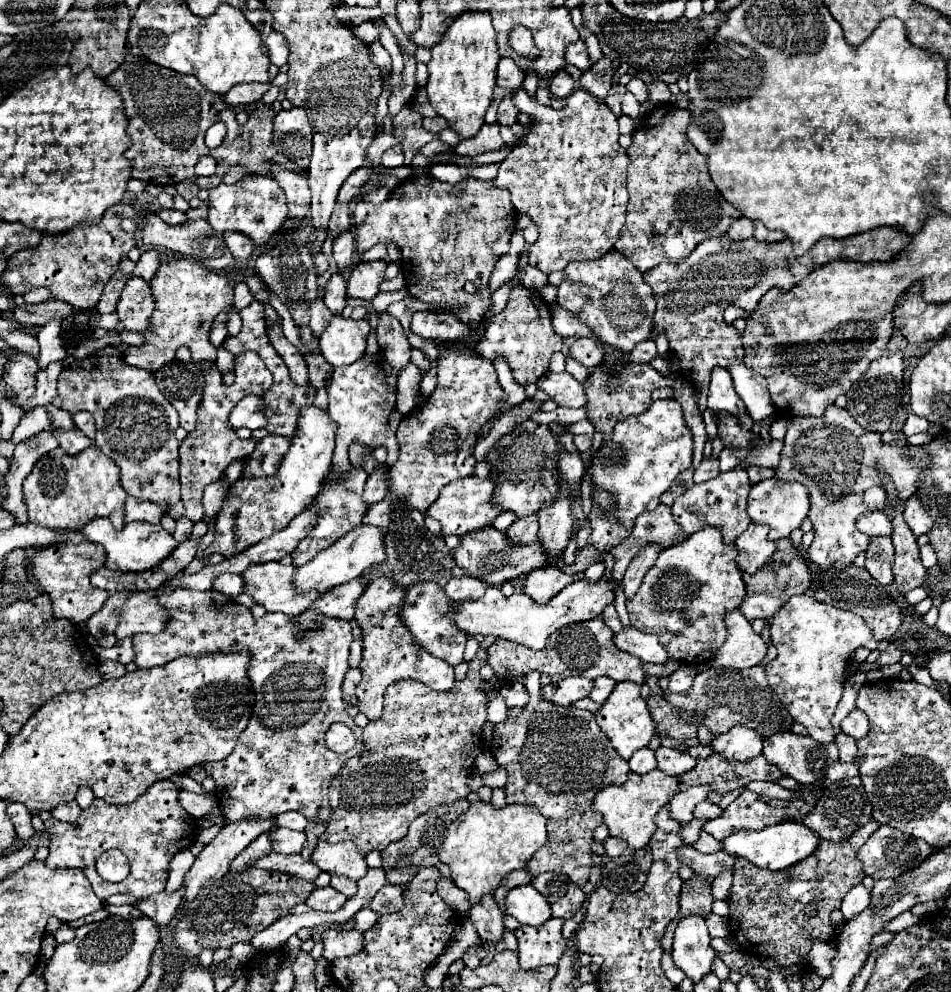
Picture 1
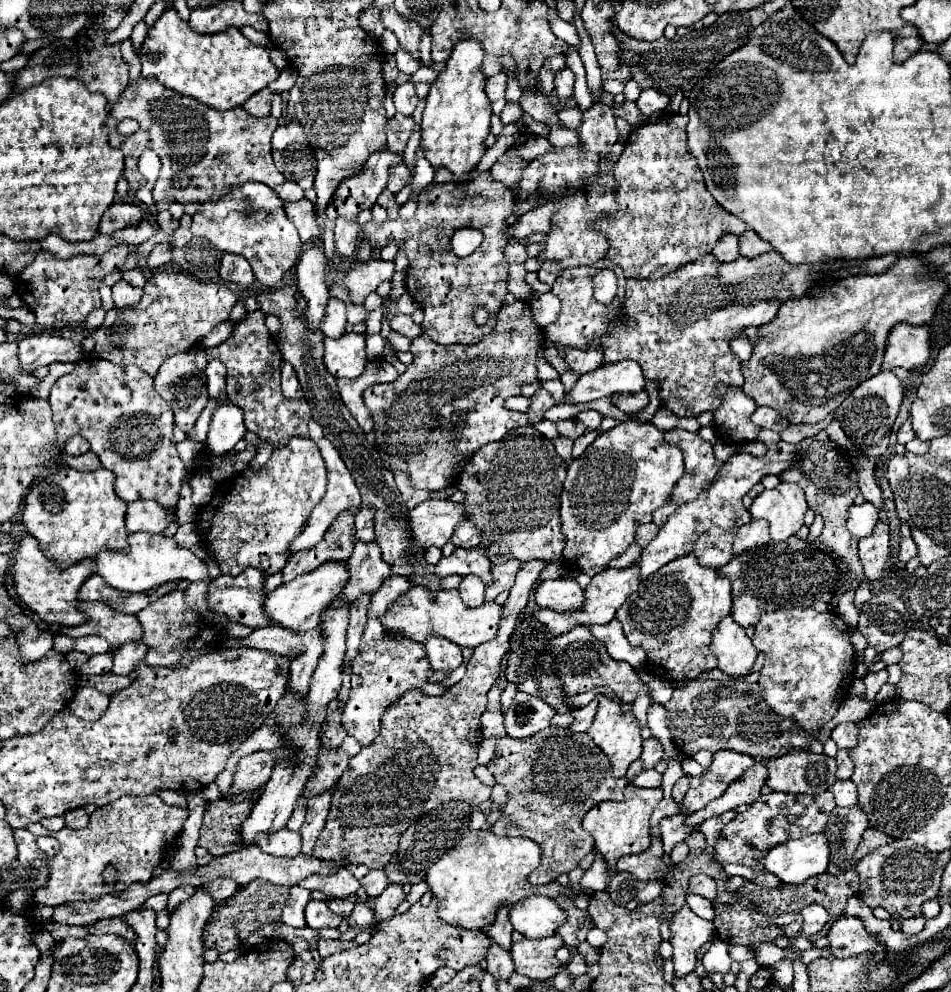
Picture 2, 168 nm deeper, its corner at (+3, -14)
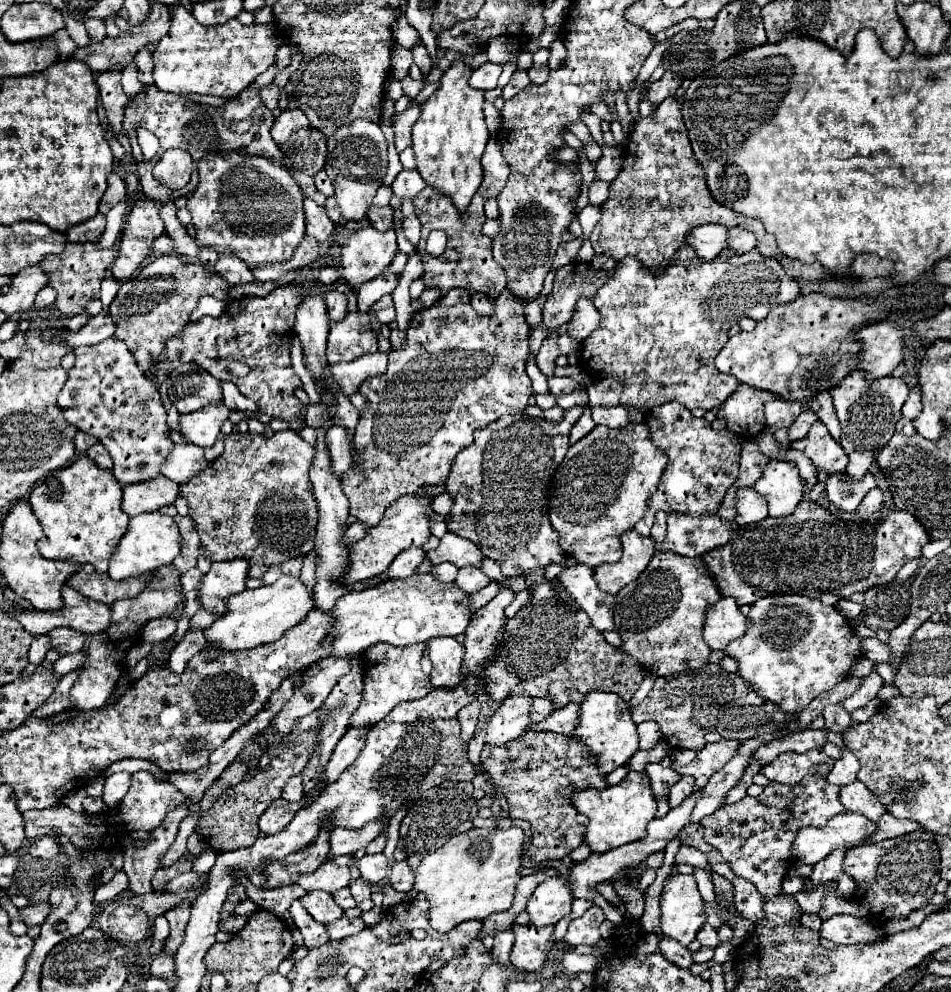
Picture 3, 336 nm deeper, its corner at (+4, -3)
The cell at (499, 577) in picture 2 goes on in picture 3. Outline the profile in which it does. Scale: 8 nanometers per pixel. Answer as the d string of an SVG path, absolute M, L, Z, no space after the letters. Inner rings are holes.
M491 581L485 589L481 589L481 591L473 593L473 595L469 595L469 609L477 611L477 609L485 607L485 605L497 595L497 591L499 591L499 585L497 585L495 581Z

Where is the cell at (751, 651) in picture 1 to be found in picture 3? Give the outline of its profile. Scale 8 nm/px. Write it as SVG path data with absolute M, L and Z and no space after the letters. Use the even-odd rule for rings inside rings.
M721 597L717 603L709 605L705 611L703 637L711 649L723 649L733 639L739 639L747 629L745 615L733 597Z

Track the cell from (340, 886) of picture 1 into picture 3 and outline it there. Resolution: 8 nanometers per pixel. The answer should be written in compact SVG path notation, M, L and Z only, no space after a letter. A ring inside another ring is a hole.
M349 887L335 891L335 893L333 893L333 899L335 899L335 903L337 903L339 907L343 907L343 909L357 907L357 901L351 897L351 893L349 893Z

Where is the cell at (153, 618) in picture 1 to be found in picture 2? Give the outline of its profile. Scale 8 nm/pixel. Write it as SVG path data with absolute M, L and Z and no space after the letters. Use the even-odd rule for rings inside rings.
M80 602L80 610L90 616L88 622L72 628L62 628L66 636L80 638L86 634L102 636L110 646L120 646L124 642L140 642L144 628L134 614L124 614L114 610L104 602Z

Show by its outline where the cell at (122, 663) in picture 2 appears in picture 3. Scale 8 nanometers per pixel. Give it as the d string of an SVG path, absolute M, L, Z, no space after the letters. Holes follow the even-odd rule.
M173 617L155 619L155 621L149 621L149 623L145 625L143 641L149 641L149 643L161 643L161 641L171 639L171 635L173 635L175 631L177 631L177 619L173 619Z

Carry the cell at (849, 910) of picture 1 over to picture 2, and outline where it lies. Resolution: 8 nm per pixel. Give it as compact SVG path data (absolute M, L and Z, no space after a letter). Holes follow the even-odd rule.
M856 916L838 918L828 932L828 940L836 958L850 958L850 956L858 956L862 952L872 952L880 948L868 936L862 920Z

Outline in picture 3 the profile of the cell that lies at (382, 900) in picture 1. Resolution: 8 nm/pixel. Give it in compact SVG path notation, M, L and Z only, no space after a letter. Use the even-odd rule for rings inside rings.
M395 861L391 867L391 875L389 875L389 883L397 889L397 891L411 891L413 889L413 881L415 881L415 873L411 871L407 861Z

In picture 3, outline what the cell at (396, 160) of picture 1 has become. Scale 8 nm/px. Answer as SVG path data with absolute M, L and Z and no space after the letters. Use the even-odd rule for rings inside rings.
M403 169L397 179L393 181L393 193L399 197L399 199L415 199L423 189L425 189L425 181L419 177L419 171L413 169L413 171L407 171Z

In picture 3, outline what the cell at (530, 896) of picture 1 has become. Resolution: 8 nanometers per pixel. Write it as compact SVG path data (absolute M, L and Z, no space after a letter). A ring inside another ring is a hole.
M549 877L539 883L533 895L527 901L527 913L531 915L531 923L537 927L555 925L565 915L571 913L573 903L571 887L563 877Z

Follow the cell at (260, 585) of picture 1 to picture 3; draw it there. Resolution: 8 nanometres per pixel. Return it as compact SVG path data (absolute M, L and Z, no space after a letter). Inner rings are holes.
M243 559L211 563L209 573L203 575L197 589L199 605L209 613L225 613L225 599L245 589L245 577L247 561Z

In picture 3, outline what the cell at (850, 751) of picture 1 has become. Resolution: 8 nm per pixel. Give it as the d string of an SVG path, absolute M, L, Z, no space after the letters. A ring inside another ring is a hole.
M843 751L843 759L835 761L831 773L827 775L827 781L839 787L851 785L853 781L857 781L857 771L859 771L859 761L851 751Z

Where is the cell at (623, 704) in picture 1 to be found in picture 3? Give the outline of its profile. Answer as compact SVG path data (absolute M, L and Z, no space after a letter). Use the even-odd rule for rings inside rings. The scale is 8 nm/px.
M601 691L587 693L587 697L579 707L579 723L573 731L573 737L583 741L589 753L597 757L597 767L601 775L607 775L613 769L625 765L639 747L637 725L631 719L629 705L621 697L615 697L615 693L601 693Z

